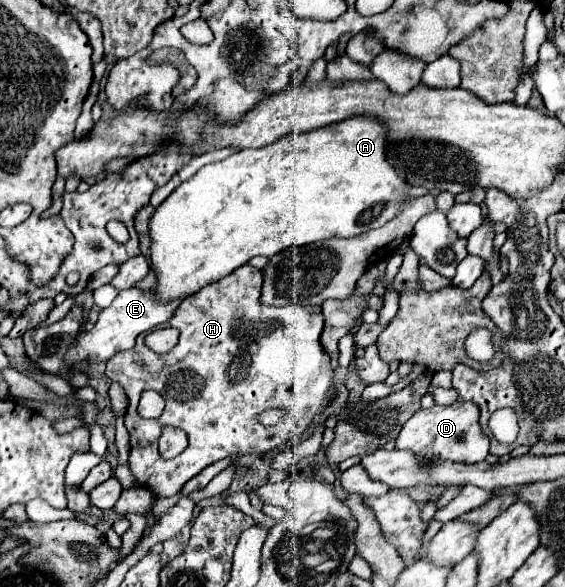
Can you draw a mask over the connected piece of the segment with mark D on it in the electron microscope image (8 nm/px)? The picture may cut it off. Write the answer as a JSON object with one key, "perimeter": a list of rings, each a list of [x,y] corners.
{"perimeter":[[[474,403],[434,405],[430,409],[416,411],[402,427],[396,449],[410,449],[418,457],[428,459],[452,459],[456,463],[480,463],[488,457],[490,439],[482,433],[478,423],[478,407]]]}

